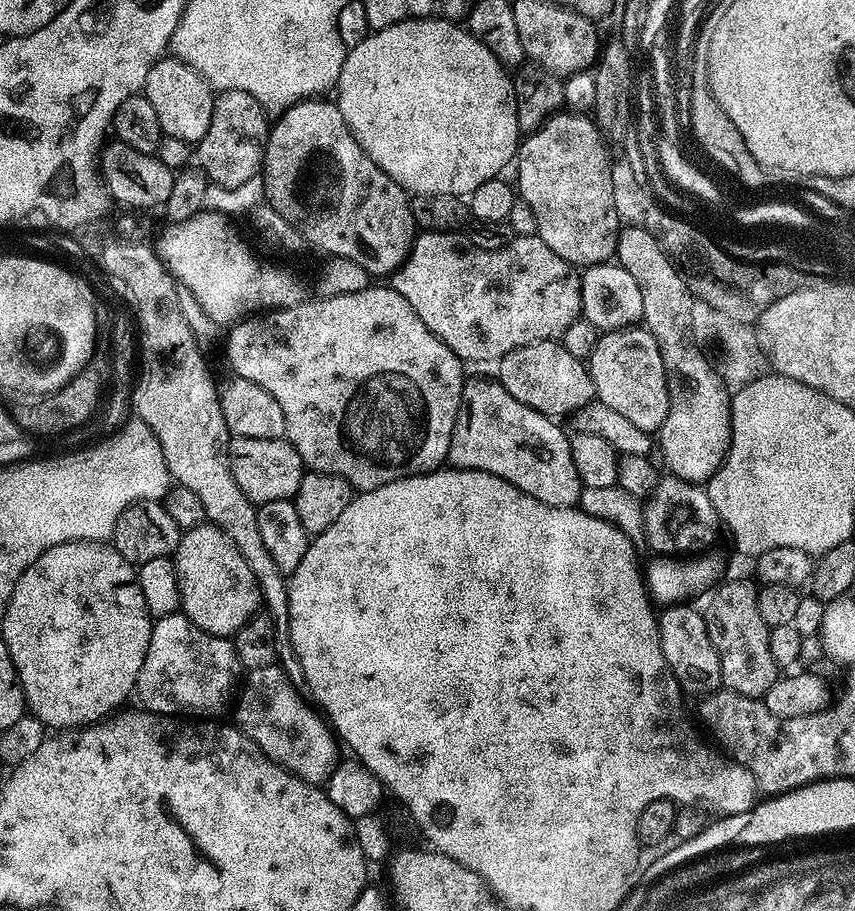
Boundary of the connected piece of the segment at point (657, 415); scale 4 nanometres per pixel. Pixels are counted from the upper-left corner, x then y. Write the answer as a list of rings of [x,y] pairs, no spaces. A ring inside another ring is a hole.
[[[644,326],[608,330],[597,339],[586,357],[588,372],[596,387],[596,400],[614,414],[622,414],[626,422],[634,422],[638,430],[659,433],[670,410],[670,394],[666,366],[658,350],[658,342]]]

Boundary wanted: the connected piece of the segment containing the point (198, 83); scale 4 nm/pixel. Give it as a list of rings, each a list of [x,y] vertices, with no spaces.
[[[161,58],[146,74],[142,95],[154,106],[160,131],[187,142],[198,142],[206,134],[212,117],[213,89],[190,66],[175,58]]]

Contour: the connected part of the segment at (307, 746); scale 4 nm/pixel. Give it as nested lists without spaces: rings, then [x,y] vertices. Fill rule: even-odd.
[[[283,667],[253,668],[247,676],[234,704],[235,723],[240,731],[248,735],[276,764],[310,785],[323,785],[342,759],[341,745],[327,719],[309,703],[303,691],[300,693],[296,689],[297,685]]]

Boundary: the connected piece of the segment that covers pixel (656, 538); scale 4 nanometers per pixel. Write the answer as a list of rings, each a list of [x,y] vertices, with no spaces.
[[[664,474],[657,479],[656,485],[646,499],[643,501],[644,509],[644,544],[653,548],[656,554],[688,554],[695,544],[708,543],[712,535],[718,529],[718,517],[714,506],[710,502],[707,491],[703,487],[700,488],[699,483],[693,482],[691,479]]]

